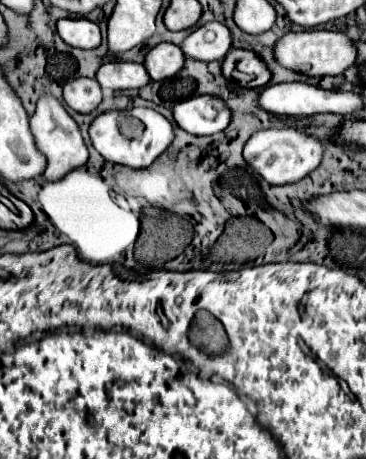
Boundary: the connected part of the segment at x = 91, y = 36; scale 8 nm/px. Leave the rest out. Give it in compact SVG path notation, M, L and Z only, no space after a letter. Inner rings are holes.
M62 18L58 22L58 34L74 48L96 48L102 40L98 24L86 18Z

